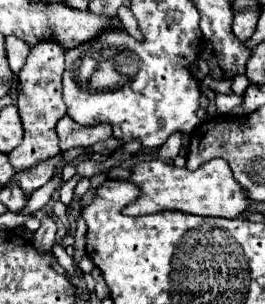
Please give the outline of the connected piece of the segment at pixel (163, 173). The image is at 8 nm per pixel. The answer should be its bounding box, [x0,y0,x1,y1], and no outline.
[123,160,249,218]

